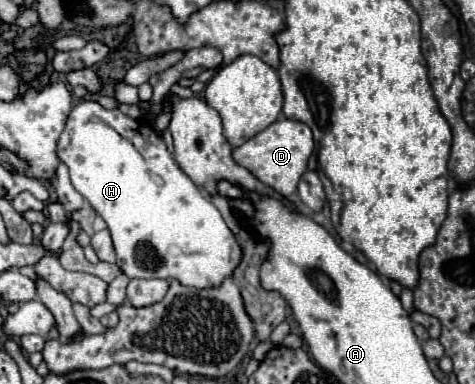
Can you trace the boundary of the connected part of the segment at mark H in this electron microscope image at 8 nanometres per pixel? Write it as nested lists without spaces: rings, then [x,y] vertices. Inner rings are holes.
[[[80,100],[58,140],[58,158],[68,166],[72,186],[104,218],[112,234],[118,266],[128,278],[174,278],[184,286],[212,288],[232,276],[242,250],[216,206],[180,170],[164,140],[146,120],[124,116],[118,108],[104,110],[96,102]]]

